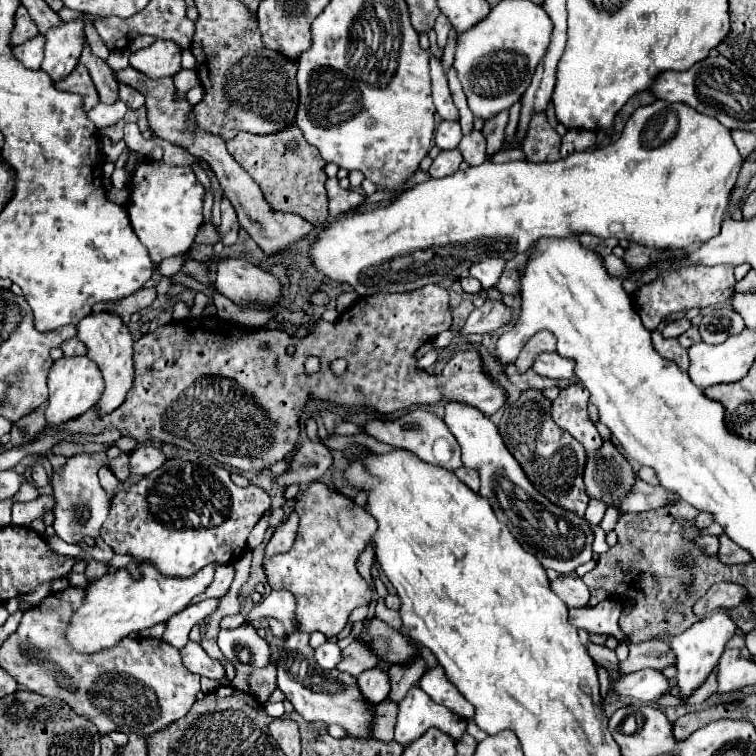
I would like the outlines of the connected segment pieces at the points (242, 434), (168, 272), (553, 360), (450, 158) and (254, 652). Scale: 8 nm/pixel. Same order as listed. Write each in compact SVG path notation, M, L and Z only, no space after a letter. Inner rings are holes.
M425 285L421 289L415 289L411 293L375 293L371 297L361 297L353 307L349 307L345 311L345 315L339 317L337 323L327 323L327 321L317 321L315 323L315 331L309 333L305 339L295 339L291 335L287 335L285 331L279 331L279 329L247 329L243 325L237 325L237 323L229 323L229 321L221 321L217 317L203 317L203 319L183 319L183 321L173 321L169 325L163 325L159 329L155 329L153 333L147 333L143 335L135 345L135 383L129 391L129 397L125 399L125 403L121 405L121 409L115 409L113 413L105 415L105 417L97 417L97 413L93 409L89 409L87 413L83 413L81 417L69 421L69 423L63 423L61 427L47 427L47 429L61 429L61 431L67 431L67 433L101 433L105 427L115 427L119 429L123 435L127 437L133 437L137 439L139 443L147 443L147 441L159 441L159 443L173 443L177 447L183 447L187 451L199 451L199 453L205 453L209 457L213 457L217 463L223 463L223 465L231 465L231 467L237 467L241 471L263 471L263 469L269 469L275 461L281 461L281 459L291 459L293 457L293 449L297 449L297 437L299 437L299 415L301 411L305 409L307 401L311 397L319 397L319 399L329 399L337 405L357 405L357 407L373 407L377 409L379 413L393 413L393 411L399 411L399 409L409 409L413 405L433 405L437 403L441 397L445 397L447 401L459 401L459 403L467 403L467 405L473 405L477 407L479 411L483 411L485 415L493 415L497 413L505 403L507 403L507 393L505 389L495 383L483 369L483 361L481 361L481 355L479 351L461 351L461 353L455 353L451 359L449 359L449 365L445 365L443 373L441 375L427 375L425 371L417 371L415 369L415 357L413 353L423 345L427 343L429 339L437 337L441 331L449 329L451 327L451 311L449 311L449 293L439 287L439 285ZM289 345L295 345L297 351L295 355L287 355L287 347ZM307 357L319 357L321 361L321 369L317 373L307 373L305 371L305 361ZM343 357L347 361L347 371L343 375L335 375L331 371L331 361Z
M187 253L165 259L165 261L159 265L159 273L161 273L161 275L165 275L165 277L171 277L171 275L179 273L179 271L181 271L181 267L185 265L185 257L187 257Z
M539 353L533 361L533 371L541 377L553 379L571 379L573 377L573 361L557 357L557 353Z
M457 149L453 151L441 151L435 159L433 159L433 165L429 167L429 175L439 179L439 177L447 177L447 175L453 175L453 171L459 169L463 157Z
M243 623L237 629L221 629L217 645L237 669L237 677L231 681L231 685L243 693L247 675L253 669L269 665L269 645L249 623Z

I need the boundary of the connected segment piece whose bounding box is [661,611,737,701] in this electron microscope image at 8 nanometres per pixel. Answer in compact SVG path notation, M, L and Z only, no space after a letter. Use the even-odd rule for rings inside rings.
M715 611L709 613L705 619L697 621L695 625L691 625L687 631L683 631L681 635L675 637L661 637L663 641L667 641L675 655L677 655L677 689L679 689L679 699L689 699L703 683L705 679L711 675L713 667L717 665L725 643L735 635L737 625L733 623L733 619L725 613L725 611Z

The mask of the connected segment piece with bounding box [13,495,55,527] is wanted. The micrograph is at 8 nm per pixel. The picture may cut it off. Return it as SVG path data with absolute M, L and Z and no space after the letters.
M41 495L35 501L29 503L15 503L13 505L13 525L29 527L33 519L41 517L45 511L53 509L53 495Z

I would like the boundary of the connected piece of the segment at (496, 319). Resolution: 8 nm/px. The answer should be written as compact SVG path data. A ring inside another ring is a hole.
M487 299L483 307L475 309L469 319L465 321L461 335L469 335L469 333L493 333L495 329L499 329L501 325L507 325L511 319L511 311L509 307L503 305L503 301L499 299Z

